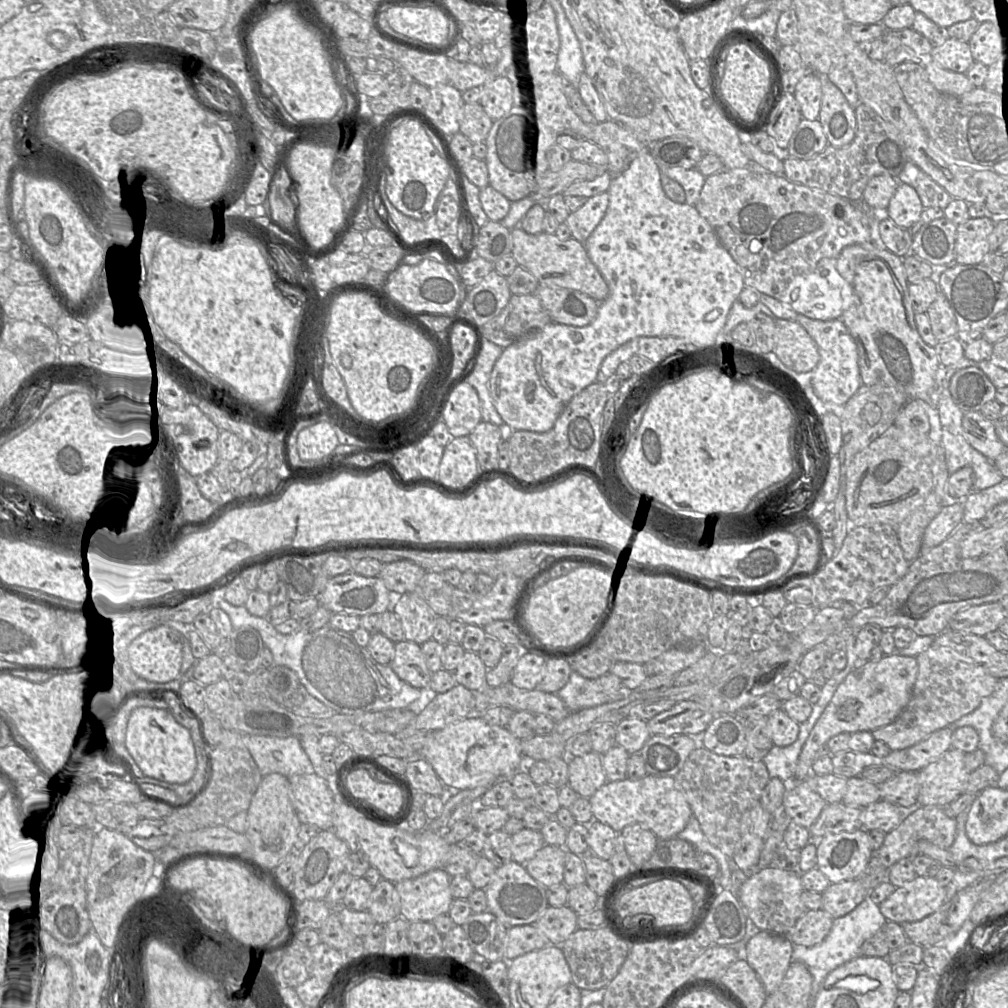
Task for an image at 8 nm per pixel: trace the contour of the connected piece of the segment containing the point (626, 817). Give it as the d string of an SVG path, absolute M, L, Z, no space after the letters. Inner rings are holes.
M647 775L641 779L608 781L590 798L593 820L602 822L620 833L632 824L651 830L658 840L676 837L690 821L692 811L674 777Z

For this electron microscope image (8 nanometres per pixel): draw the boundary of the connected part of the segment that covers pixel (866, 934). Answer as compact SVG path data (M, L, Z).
M864 899L851 912L833 920L829 934L821 943L811 947L793 944L792 961L803 963L812 976L812 998L831 971L858 956L864 956L861 955L862 944L882 928L886 922L886 918L880 912L879 905L870 899Z

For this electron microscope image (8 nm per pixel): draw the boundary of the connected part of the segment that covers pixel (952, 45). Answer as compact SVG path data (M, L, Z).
M951 37L940 47L933 48L931 58L941 68L960 74L967 74L975 63L969 44Z

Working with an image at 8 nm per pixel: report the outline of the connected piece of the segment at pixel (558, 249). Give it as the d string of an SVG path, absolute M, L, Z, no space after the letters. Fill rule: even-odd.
M519 226L511 229L513 248L511 255L519 266L529 271L539 285L558 286L587 294L597 302L608 295L608 286L589 258L584 243L571 239L559 239L555 234L541 232L528 234Z

